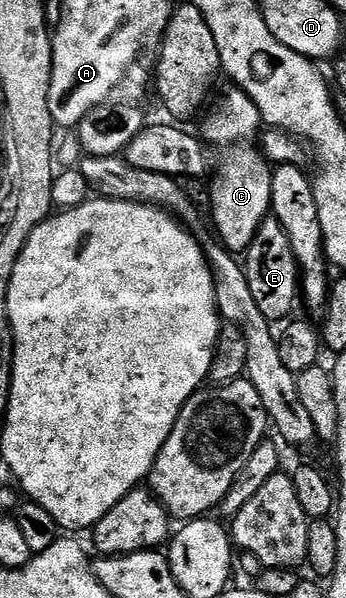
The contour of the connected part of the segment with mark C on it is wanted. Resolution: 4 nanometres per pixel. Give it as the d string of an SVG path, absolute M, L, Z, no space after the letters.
M227 83L217 93L210 98L209 108L201 117L201 137L213 150L215 160L213 176L210 178L211 221L219 232L217 237L223 248L232 255L243 255L253 243L261 223L271 213L273 169L263 158L262 148L257 144L261 137L261 118L257 103L253 103L245 90L234 83Z

